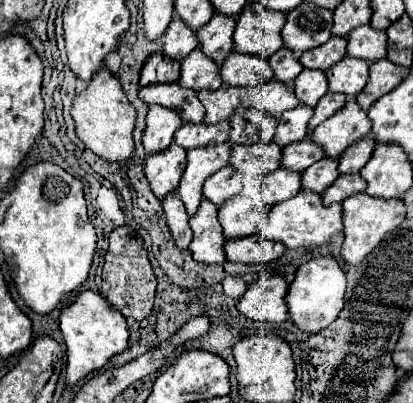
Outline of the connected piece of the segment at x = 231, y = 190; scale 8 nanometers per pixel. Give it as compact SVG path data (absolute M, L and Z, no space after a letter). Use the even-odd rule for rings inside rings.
M231 165L219 169L215 175L211 175L205 181L203 187L203 197L207 197L209 201L213 201L217 207L221 207L221 203L225 203L227 199L235 197L237 193L241 193L243 183L241 183L241 173Z

